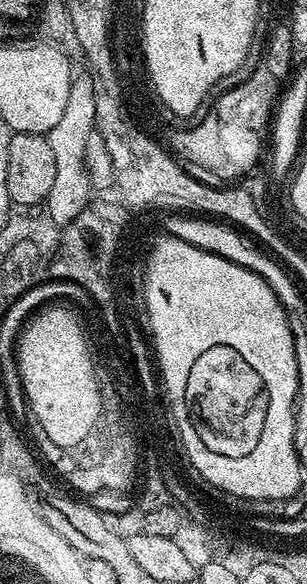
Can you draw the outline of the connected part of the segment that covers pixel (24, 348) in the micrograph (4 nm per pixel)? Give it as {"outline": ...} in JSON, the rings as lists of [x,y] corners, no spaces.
{"outline":[[[56,307],[37,312],[19,334],[18,368],[20,379],[24,382],[26,405],[36,416],[38,429],[59,447],[72,448],[86,439],[92,421],[96,421],[96,389],[92,386],[92,373],[88,373],[88,357],[84,354],[84,341],[80,341],[80,329],[72,325],[77,314],[73,310],[52,308]]]}

